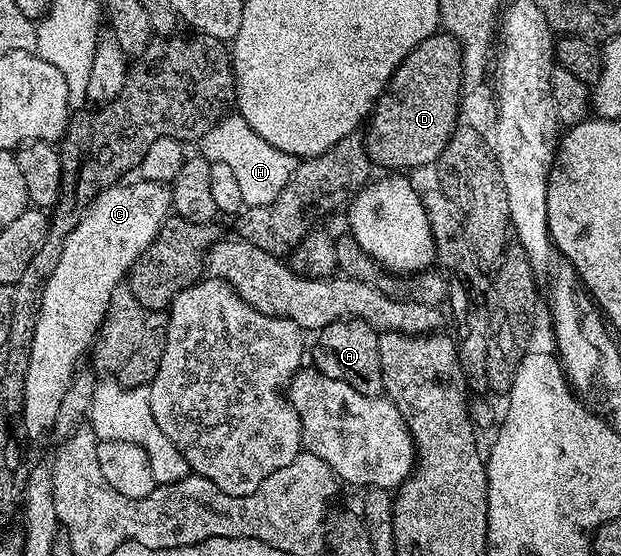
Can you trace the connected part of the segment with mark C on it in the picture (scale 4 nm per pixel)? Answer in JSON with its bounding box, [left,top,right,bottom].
[26,179,172,442]

